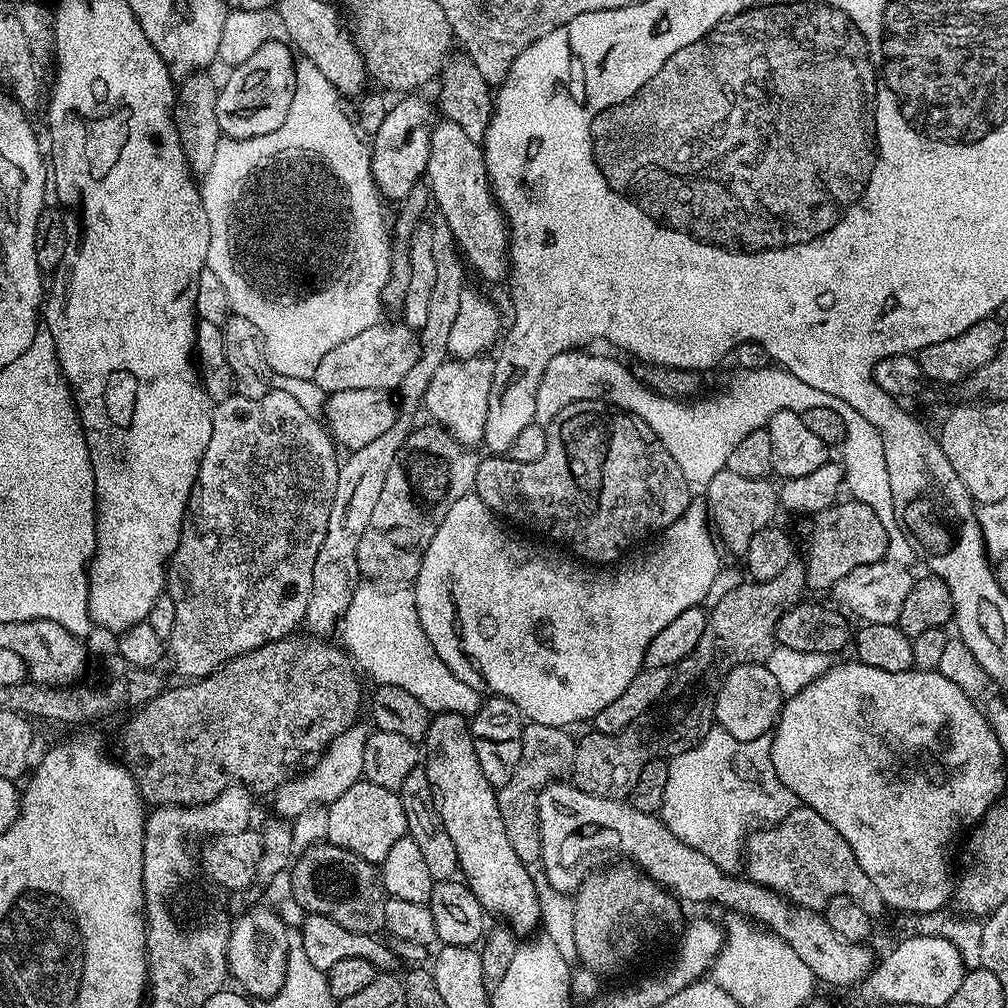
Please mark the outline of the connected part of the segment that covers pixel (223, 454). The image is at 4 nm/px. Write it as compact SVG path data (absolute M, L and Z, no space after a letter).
M270 390L258 398L246 398L233 394L229 400L219 401L213 407L210 442L206 442L206 454L202 454L194 498L188 502L184 525L180 531L180 541L166 569L166 595L174 598L174 631L166 642L166 652L170 660L172 656L173 666L184 675L181 677L209 676L235 656L241 656L250 650L258 650L264 644L291 636L305 623L304 615L310 599L314 560L326 535L326 526L330 517L330 508L334 503L341 466L341 461L336 460L337 445L327 427L317 417L316 420L304 409L304 404L298 397L291 396L288 392L276 392L276 390Z

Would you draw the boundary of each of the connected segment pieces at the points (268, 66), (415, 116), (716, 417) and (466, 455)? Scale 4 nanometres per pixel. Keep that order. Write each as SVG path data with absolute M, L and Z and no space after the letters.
M270 38L264 44L255 45L249 51L252 53L229 74L228 81L219 85L216 109L218 126L225 137L249 140L270 134L284 123L296 89L298 60L293 49L283 39L280 40Z
M408 94L397 104L393 103L388 109L382 126L378 126L376 135L371 137L370 151L372 154L372 177L376 183L376 191L380 193L385 201L396 200L395 202L404 201L410 194L410 190L418 183L425 179L428 171L428 159L430 158L430 138L432 137L432 129L434 127L434 119L432 120L432 112L434 116L434 108L427 104L420 97L420 94Z
M573 350L550 358L550 362L542 374L542 382L538 382L538 394L534 402L535 423L546 426L552 421L554 414L558 414L558 410L562 410L574 402L599 400L605 396L609 401L614 402L616 407L632 413L637 420L646 422L650 426L650 430L654 430L654 434L662 442L662 446L666 446L666 450L670 450L674 462L678 462L678 466L689 485L706 486L710 482L710 478L714 478L714 474L718 474L728 466L728 459L734 451L734 446L738 446L738 442L742 442L742 438L746 438L746 434L759 428L767 428L770 418L774 414L778 414L778 410L790 410L802 414L806 410L812 409L813 406L826 406L844 417L846 439L843 441L842 449L844 448L845 454L848 455L848 461L844 464L844 480L848 483L847 495L853 500L870 506L870 510L874 510L874 514L878 514L878 522L882 522L882 526L888 531L887 559L896 564L911 565L911 560L914 560L914 549L905 536L904 529L896 523L894 494L890 494L890 474L886 466L884 440L878 434L870 417L858 414L858 410L854 410L846 402L842 402L842 398L834 398L834 394L826 394L822 390L817 390L815 386L802 382L802 378L794 378L794 374L790 374L785 368L779 366L769 366L762 370L733 371L734 374L729 378L728 385L717 396L708 396L705 400L662 396L659 392L653 392L643 379L636 377L635 380L631 370L626 365L619 364L618 361L611 360L608 356L595 356L594 353L588 351L592 350Z
M413 427L386 473L382 494L358 545L358 566L365 581L381 586L411 585L422 566L430 538L434 538L442 518L446 518L446 510L475 489L475 451L458 443L453 433L431 427Z

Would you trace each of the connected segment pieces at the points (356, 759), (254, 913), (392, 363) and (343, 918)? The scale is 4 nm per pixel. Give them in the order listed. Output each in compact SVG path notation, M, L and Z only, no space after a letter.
M357 722L340 736L335 736L327 748L315 757L313 766L309 772L301 771L284 781L279 788L275 789L277 817L285 821L295 821L297 817L305 815L316 805L327 806L333 804L350 786L357 784L362 779L364 767L362 766L362 754L366 750L369 729L363 728L363 723Z
M252 908L240 921L231 925L228 934L228 971L249 997L267 998L278 995L287 974L289 927L276 912Z
M378 322L362 334L354 334L354 338L346 338L322 362L318 362L318 370L314 373L314 381L324 394L341 392L342 390L396 390L402 378L410 371L419 356L420 341L413 329L403 322L388 325Z
M321 842L301 851L291 865L291 872L292 896L298 907L305 908L305 913L325 916L338 922L338 926L346 926L346 930L355 932L376 934L384 928L384 883L379 867L366 862L366 858L358 858L358 854L350 850L342 850L342 846Z

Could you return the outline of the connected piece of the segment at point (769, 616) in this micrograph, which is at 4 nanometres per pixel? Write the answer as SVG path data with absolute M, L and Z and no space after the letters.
M803 579L762 580L759 582L742 582L718 600L708 612L706 630L698 638L698 646L682 658L672 674L672 684L664 691L655 707L656 720L644 718L635 720L620 732L602 734L589 731L589 736L579 737L570 773L571 783L581 788L586 794L601 796L607 800L624 800L634 790L642 766L657 755L664 744L660 728L672 724L672 741L669 753L672 756L682 754L693 748L714 726L716 719L716 696L724 679L743 664L762 664L771 658L771 652L778 645L776 642L776 623L786 610L801 603L800 591L805 591Z

